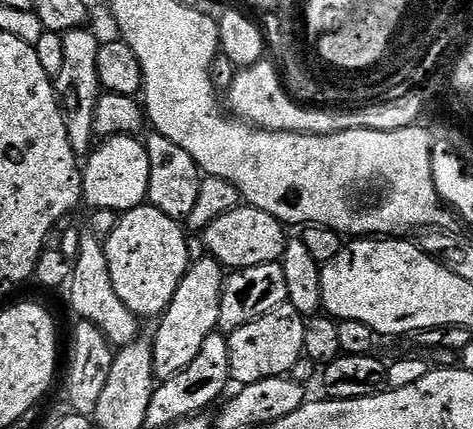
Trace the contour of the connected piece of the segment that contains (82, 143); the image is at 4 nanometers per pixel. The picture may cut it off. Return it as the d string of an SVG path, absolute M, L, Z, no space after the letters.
M86 27L64 34L63 71L59 71L59 75L55 78L55 88L63 106L69 138L73 144L73 150L79 155L88 154L94 144L95 105L103 92L99 77L99 63L97 62L102 42L91 30L92 28Z

